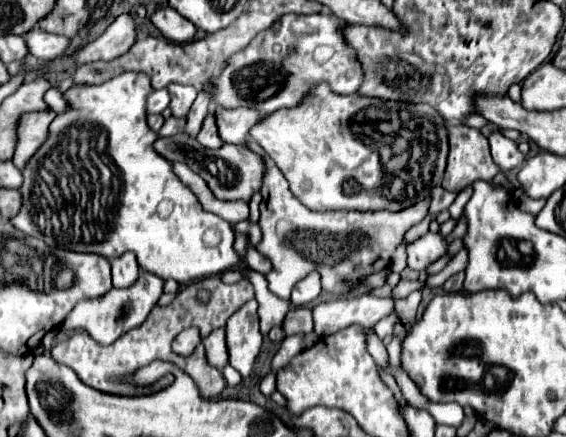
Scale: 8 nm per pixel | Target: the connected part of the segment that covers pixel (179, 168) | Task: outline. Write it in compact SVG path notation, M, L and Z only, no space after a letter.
M183 162L173 163L173 172L179 176L179 180L183 184L187 184L193 194L197 196L197 200L201 202L201 206L207 212L217 214L219 218L225 218L229 224L237 224L249 218L249 204L247 202L223 202L213 198L213 192L209 190L209 186L205 186L205 182L201 182L201 178L197 178L197 174L193 174L193 170L187 168L187 164Z

